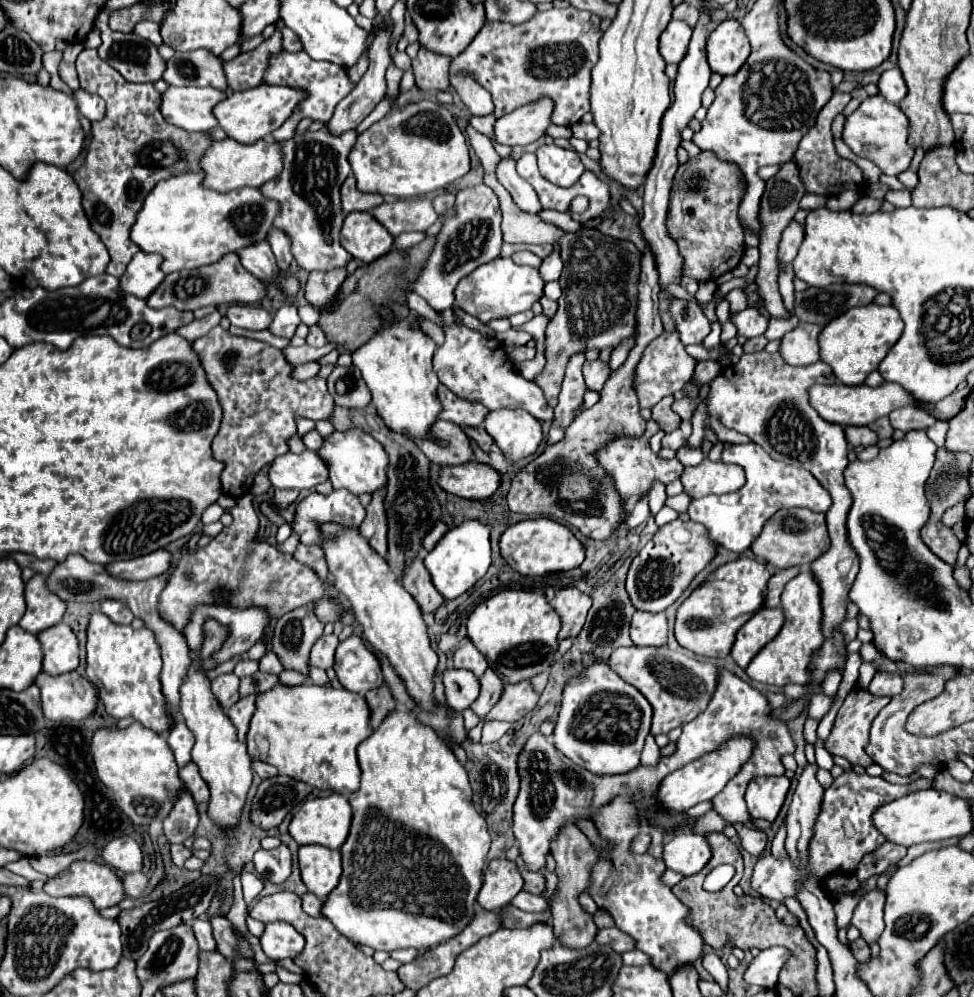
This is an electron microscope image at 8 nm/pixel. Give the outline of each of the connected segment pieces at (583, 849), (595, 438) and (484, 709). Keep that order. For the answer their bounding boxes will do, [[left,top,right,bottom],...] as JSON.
[[550,823,598,949],[506,247,664,541],[470,669,502,719]]

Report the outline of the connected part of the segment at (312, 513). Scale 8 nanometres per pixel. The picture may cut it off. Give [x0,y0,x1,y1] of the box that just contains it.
[292,489,364,545]

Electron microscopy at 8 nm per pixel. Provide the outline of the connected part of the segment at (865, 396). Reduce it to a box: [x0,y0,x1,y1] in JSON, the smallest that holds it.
[808,383,918,427]

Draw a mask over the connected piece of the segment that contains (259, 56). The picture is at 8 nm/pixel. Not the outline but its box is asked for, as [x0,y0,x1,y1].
[222,31,282,91]

